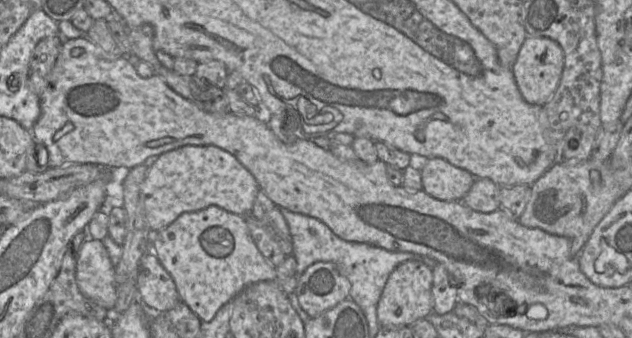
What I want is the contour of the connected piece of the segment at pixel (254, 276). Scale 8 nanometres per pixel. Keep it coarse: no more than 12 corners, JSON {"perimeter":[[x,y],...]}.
{"perimeter":[[182,213],[150,250],[201,321],[244,288],[280,278],[244,216]]}

